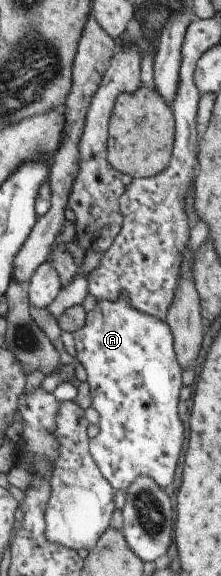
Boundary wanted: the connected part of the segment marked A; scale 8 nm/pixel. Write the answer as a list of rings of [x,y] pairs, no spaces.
[[[121,296],[119,300],[99,300],[93,309],[86,313],[84,324],[81,329],[72,333],[73,345],[75,348],[74,360],[79,365],[83,366],[86,371],[86,382],[88,383],[88,390],[90,393],[91,403],[90,407],[95,409],[99,414],[99,433],[93,437],[89,444],[89,453],[95,459],[96,464],[100,468],[103,476],[112,484],[113,489],[118,489],[123,492],[126,491],[129,484],[136,479],[137,476],[149,476],[153,479],[161,489],[165,489],[169,483],[172,483],[173,471],[177,467],[179,455],[181,455],[181,445],[183,445],[183,425],[179,420],[177,414],[177,396],[179,389],[181,389],[181,371],[182,367],[177,363],[175,352],[172,346],[172,333],[165,321],[150,316],[149,314],[138,312],[135,308],[130,306],[125,296]]]

